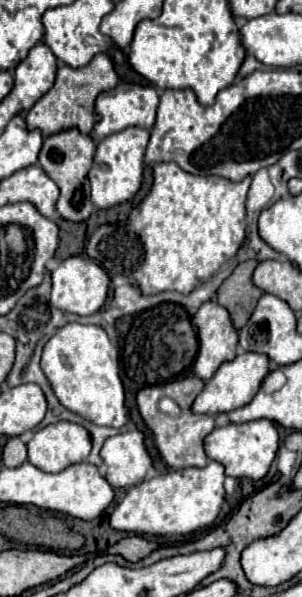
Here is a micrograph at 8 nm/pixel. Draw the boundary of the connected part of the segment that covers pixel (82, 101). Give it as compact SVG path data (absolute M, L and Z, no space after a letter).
M97 54L87 66L81 68L71 68L71 66L61 66L57 70L57 80L53 88L37 100L37 104L29 110L27 114L27 128L39 128L43 136L61 132L65 128L77 128L81 134L91 134L91 130L97 124L97 114L95 114L95 100L101 92L115 88L119 82L113 62L109 60L107 54Z

